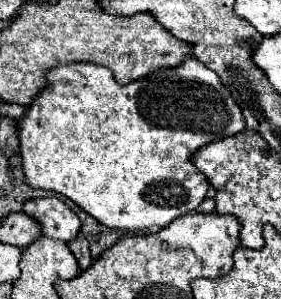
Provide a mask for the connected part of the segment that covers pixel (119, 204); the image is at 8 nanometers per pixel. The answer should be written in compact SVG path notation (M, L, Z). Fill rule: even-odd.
M187 56L179 66L175 68L163 68L159 72L153 72L141 80L135 80L131 84L125 84L125 86L119 86L115 80L113 80L113 74L103 68L103 66L97 66L97 64L86 62L71 62L71 64L59 64L59 66L53 66L49 72L47 72L47 84L45 88L33 98L33 102L29 104L25 116L19 120L19 152L21 152L21 168L23 168L23 174L25 174L25 182L31 186L31 188L41 188L41 190L51 190L51 192L57 192L57 194L63 194L67 196L69 200L73 200L81 210L85 210L87 214L91 214L97 222L101 222L103 226L107 228L165 228L167 224L171 224L175 218L195 210L207 190L209 190L209 182L207 178L193 166L191 162L191 154L195 150L199 150L201 146L209 144L209 142L215 142L215 140L221 140L225 136L235 136L239 134L241 130L245 130L245 120L243 120L243 114L239 110L239 106L235 104L231 92L223 86L223 82L219 80L219 76L205 68L197 58L193 56ZM191 94L197 96L201 102L191 102Z

